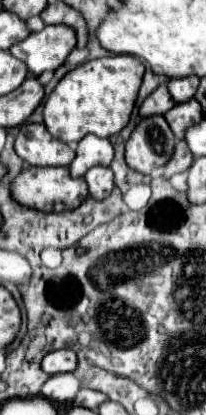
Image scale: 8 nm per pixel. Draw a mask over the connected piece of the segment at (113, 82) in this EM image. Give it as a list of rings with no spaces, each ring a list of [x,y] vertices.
[[[133,56],[87,60],[65,74],[53,94],[45,100],[43,122],[47,130],[65,144],[75,144],[87,134],[95,134],[99,138],[111,138],[113,134],[119,134],[129,124],[143,74],[145,66]]]

